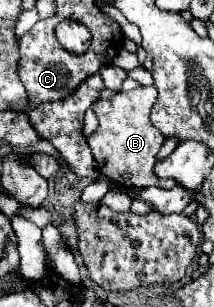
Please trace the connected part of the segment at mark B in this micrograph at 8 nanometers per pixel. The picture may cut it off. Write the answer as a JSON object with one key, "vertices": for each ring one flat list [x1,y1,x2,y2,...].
{"vertices":[[139,87,135,91,119,91,111,99,113,103,101,103,97,101,93,105,93,111,99,119,99,127,85,137,87,145,95,157,95,163,99,171,111,181,119,183,123,189,145,189,145,187,161,187,171,189,177,185,175,179,159,179,153,173,155,157,163,145,163,135,159,129,155,129,149,121,151,107,157,101,157,89,155,87]]}

